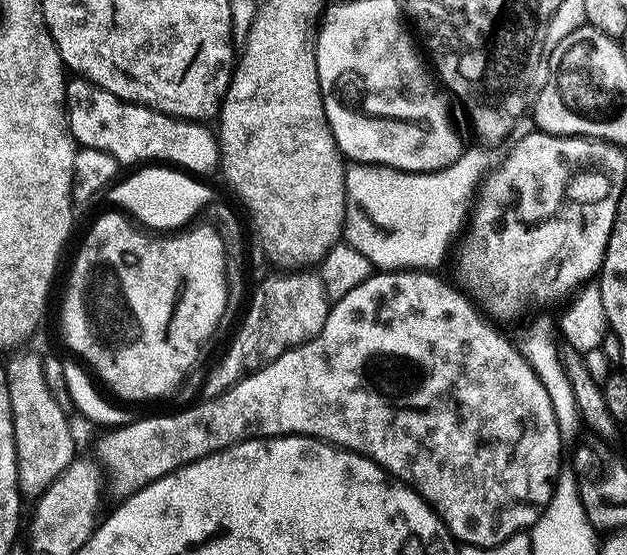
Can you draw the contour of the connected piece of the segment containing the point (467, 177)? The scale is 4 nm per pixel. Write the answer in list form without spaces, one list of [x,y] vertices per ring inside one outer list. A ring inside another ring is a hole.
[[[499,136],[497,140],[476,141],[473,146],[468,145],[462,151],[455,163],[438,172],[401,172],[398,168],[383,168],[380,164],[350,163],[345,170],[344,239],[349,246],[369,259],[374,269],[390,272],[437,270],[449,248],[449,240],[464,227],[468,198],[470,201],[482,178],[492,167],[493,152],[498,151],[506,140],[504,136]]]

